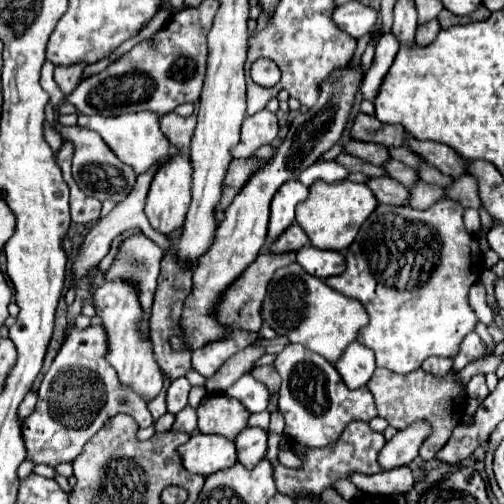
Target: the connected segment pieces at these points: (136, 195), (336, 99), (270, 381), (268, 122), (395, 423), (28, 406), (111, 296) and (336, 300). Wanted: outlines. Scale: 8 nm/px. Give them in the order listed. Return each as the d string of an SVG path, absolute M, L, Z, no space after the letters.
M155 164L151 170L147 170L145 174L141 174L141 176L139 176L139 180L137 180L137 184L135 184L135 188L129 192L129 196L125 196L125 200L121 200L121 202L119 202L119 204L111 210L111 214L109 214L109 216L105 216L105 218L101 218L101 220L95 224L95 228L87 234L87 238L85 238L85 242L83 242L81 250L79 250L79 256L77 256L75 264L73 264L73 278L75 278L75 280L85 278L85 276L89 274L89 270L91 270L91 268L95 268L95 266L103 260L103 256L109 252L113 238L117 238L121 232L125 232L125 230L129 230L129 228L133 228L133 226L141 228L141 230L143 230L143 234L145 234L145 236L149 236L155 244L159 244L163 250L169 250L169 248L173 246L173 242L171 242L171 240L167 240L167 238L165 238L165 236L161 236L159 232L151 230L151 224L149 224L149 220L147 220L147 216L145 216L145 212L143 212L145 196L147 196L147 192L149 192L149 184L151 184L153 174L155 174L155 170L157 170L157 168L159 168L159 164Z
M361 62L357 64L347 64L347 68L339 70L331 80L323 80L319 98L315 106L311 106L305 114L297 114L291 120L289 134L277 146L275 154L265 162L259 172L247 180L247 184L241 188L241 192L235 196L235 200L227 206L225 210L225 220L219 222L215 240L211 248L199 258L195 272L193 272L193 292L185 302L185 312L183 312L183 336L171 336L171 344L175 350L195 350L201 348L203 344L209 344L217 340L219 336L225 334L225 330L217 324L217 320L211 316L213 308L223 294L223 290L259 256L259 252L265 246L267 238L267 222L269 222L269 204L279 190L289 180L295 180L305 168L317 162L317 158L331 150L333 144L341 138L345 124L351 116L351 108L355 102L355 94L359 92L361 84L365 78L365 70Z
M259 366L259 368L253 368L251 374L253 374L257 380L261 380L263 384L267 384L267 388L269 388L271 394L277 392L279 386L281 386L281 378L279 378L279 374L275 372L273 366Z
M261 110L257 114L251 114L241 124L241 140L231 150L233 158L249 158L259 146L271 144L273 138L279 132L277 116L269 110Z
M377 368L375 376L367 382L367 388L371 390L373 398L375 398L375 406L381 418L385 418L389 422L389 426L401 430L405 426L409 426L415 420L427 420L433 426L431 436L423 442L421 446L421 458L423 460L431 460L435 458L435 454L447 444L447 440L451 438L453 428L459 424L463 412L465 412L465 394L461 384L455 382L455 372L449 372L445 378L433 378L431 374L423 372L421 368L409 374L395 374L395 372L387 372L385 368Z
M31 390L31 392L25 396L25 400L21 402L21 406L19 406L19 416L21 416L21 418L27 418L27 416L33 412L35 402L37 402L37 392Z
M113 280L113 282L107 282L101 288L97 288L93 296L95 296L93 304L95 304L97 314L101 316L103 326L107 330L107 336L109 336L109 354L107 354L109 364L117 370L119 380L125 386L133 388L147 402L151 402L161 392L163 374L161 374L159 364L153 356L151 340L141 330L141 322L145 320L145 312L141 308L137 288L131 282Z
M293 262L273 274L263 302L263 320L279 336L287 336L291 342L303 344L305 348L321 354L325 360L335 362L357 338L369 316L359 300L335 292L321 278L307 274L297 262Z

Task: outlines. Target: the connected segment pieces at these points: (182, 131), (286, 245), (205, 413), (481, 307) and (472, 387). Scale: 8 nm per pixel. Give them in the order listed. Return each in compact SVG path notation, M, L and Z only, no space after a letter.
M175 112L163 114L163 116L159 116L159 128L163 128L163 134L179 152L187 154L191 136L195 132L195 114L189 118L183 118Z
M293 222L293 224L283 232L283 236L281 236L279 240L275 240L273 244L269 244L267 248L269 248L269 252L273 252L273 254L285 254L285 252L297 252L297 250L301 250L305 244L309 244L307 234L303 232L303 228L301 228L297 222Z
M209 394L201 400L197 408L199 432L203 434L221 434L227 440L235 440L235 436L247 428L249 412L239 404L239 400L227 394Z
M477 282L477 284L471 288L471 292L469 292L469 302L471 302L475 314L479 316L479 320L481 320L485 326L489 326L489 324L493 322L493 312L491 312L491 308L489 308L487 302L485 302L485 288L483 288L481 282Z
M483 374L473 376L471 382L467 384L467 396L483 400L487 394L489 394L489 390L487 390L487 384L485 384L485 376Z

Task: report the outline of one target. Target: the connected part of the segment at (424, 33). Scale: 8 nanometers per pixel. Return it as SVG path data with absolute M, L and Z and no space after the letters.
M435 18L435 20L429 20L427 24L423 24L423 26L419 26L419 28L417 28L415 42L417 42L419 46L427 46L427 44L431 44L431 42L437 38L439 30L441 30L439 20L437 20L437 18Z

